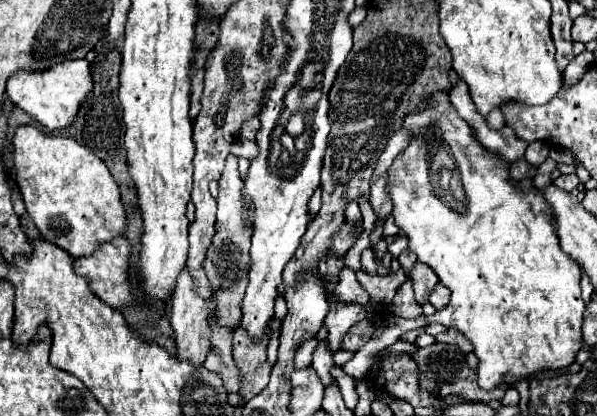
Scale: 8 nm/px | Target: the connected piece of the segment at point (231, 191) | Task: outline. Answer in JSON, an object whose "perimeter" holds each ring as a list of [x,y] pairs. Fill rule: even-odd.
{"perimeter":[[[229,155],[223,175],[219,179],[219,209],[215,223],[215,237],[207,251],[207,259],[203,263],[209,283],[215,287],[217,297],[217,313],[215,321],[239,321],[241,317],[241,299],[247,287],[247,269],[249,269],[249,243],[251,243],[251,227],[243,223],[243,201],[241,201],[243,181],[237,171],[237,157]]]}

